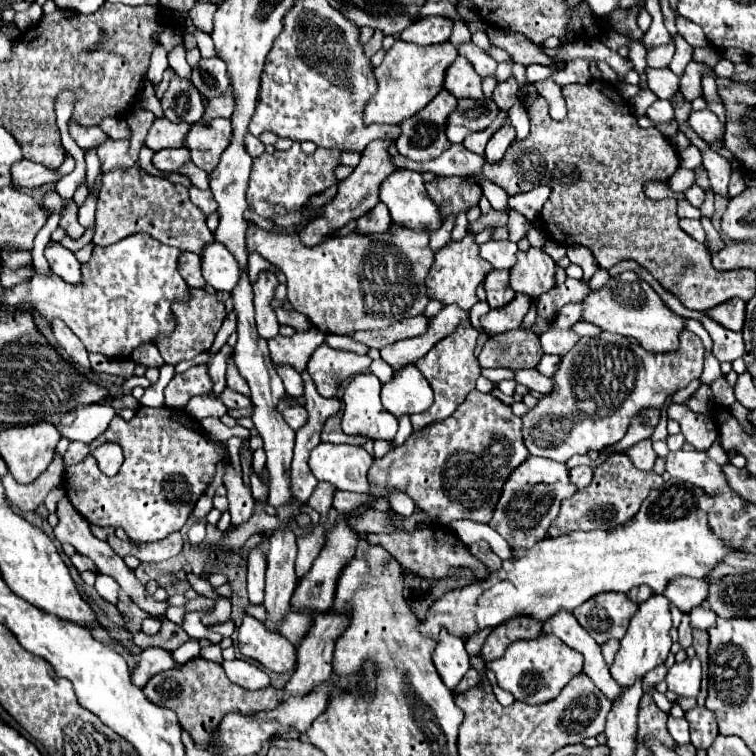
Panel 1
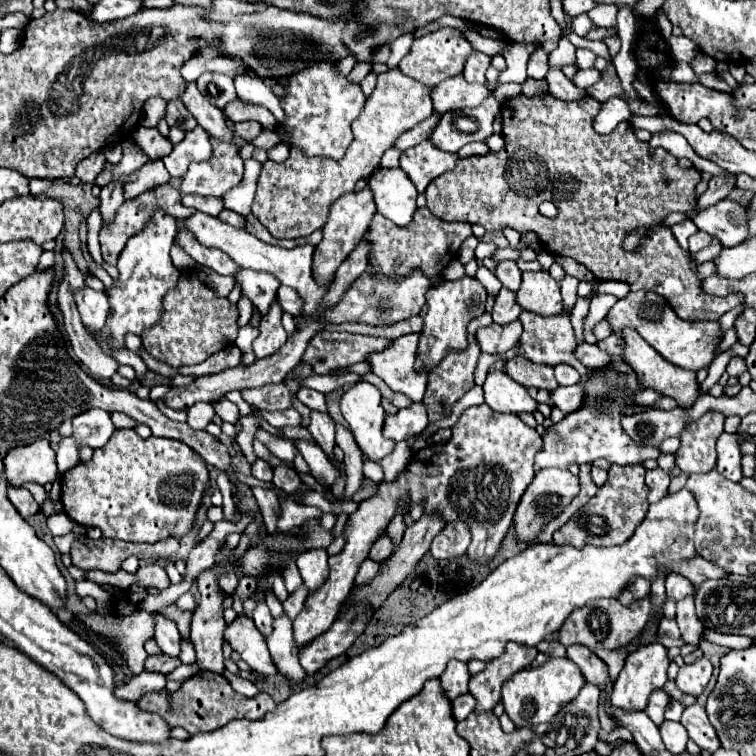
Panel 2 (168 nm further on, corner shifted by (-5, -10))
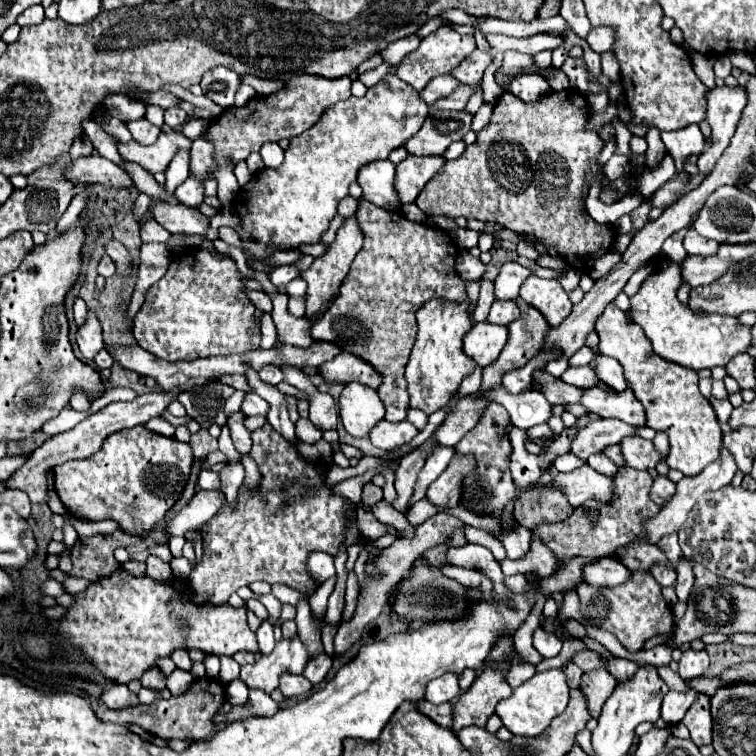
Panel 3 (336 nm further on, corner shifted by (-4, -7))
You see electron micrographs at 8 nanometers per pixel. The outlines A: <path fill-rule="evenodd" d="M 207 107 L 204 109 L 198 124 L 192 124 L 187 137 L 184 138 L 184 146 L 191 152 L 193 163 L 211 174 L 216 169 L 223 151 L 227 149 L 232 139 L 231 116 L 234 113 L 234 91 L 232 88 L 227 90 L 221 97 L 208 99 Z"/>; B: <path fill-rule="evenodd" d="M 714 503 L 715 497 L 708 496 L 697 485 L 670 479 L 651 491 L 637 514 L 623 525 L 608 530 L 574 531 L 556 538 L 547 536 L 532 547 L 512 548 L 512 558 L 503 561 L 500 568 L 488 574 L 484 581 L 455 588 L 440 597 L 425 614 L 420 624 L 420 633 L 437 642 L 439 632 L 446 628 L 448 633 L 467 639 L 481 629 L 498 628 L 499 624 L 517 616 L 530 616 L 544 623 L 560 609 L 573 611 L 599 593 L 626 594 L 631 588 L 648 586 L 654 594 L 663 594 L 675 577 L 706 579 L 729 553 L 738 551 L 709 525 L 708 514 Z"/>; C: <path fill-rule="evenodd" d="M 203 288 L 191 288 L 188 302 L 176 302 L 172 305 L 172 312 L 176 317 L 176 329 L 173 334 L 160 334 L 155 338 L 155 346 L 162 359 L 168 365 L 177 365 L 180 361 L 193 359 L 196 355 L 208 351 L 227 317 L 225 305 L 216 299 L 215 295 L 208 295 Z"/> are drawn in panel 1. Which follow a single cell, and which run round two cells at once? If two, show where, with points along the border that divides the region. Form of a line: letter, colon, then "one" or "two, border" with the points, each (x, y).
A: two, border (229, 118), (215, 117), (209, 121), (200, 122)
B: one
C: one

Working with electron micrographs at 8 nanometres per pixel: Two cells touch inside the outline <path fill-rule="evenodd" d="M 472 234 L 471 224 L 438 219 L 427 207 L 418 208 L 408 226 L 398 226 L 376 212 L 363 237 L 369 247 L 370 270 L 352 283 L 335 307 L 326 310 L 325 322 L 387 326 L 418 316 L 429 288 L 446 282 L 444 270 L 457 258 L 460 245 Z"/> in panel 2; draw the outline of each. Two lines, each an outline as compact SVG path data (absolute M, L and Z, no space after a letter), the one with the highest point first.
M427 207L418 208L408 226L398 226L376 212L363 240L368 243L367 261L371 274L381 274L399 282L413 270L421 270L430 279L431 288L445 283L444 270L457 258L460 245L472 235L471 224L447 222L436 218Z
M366 270L352 286L345 291L342 300L335 307L328 308L324 314L325 322L329 324L365 323L366 325L394 325L398 321L419 315L426 303L425 295L431 288L430 279L423 275L421 270L413 270L409 277L404 277L399 282L371 274Z

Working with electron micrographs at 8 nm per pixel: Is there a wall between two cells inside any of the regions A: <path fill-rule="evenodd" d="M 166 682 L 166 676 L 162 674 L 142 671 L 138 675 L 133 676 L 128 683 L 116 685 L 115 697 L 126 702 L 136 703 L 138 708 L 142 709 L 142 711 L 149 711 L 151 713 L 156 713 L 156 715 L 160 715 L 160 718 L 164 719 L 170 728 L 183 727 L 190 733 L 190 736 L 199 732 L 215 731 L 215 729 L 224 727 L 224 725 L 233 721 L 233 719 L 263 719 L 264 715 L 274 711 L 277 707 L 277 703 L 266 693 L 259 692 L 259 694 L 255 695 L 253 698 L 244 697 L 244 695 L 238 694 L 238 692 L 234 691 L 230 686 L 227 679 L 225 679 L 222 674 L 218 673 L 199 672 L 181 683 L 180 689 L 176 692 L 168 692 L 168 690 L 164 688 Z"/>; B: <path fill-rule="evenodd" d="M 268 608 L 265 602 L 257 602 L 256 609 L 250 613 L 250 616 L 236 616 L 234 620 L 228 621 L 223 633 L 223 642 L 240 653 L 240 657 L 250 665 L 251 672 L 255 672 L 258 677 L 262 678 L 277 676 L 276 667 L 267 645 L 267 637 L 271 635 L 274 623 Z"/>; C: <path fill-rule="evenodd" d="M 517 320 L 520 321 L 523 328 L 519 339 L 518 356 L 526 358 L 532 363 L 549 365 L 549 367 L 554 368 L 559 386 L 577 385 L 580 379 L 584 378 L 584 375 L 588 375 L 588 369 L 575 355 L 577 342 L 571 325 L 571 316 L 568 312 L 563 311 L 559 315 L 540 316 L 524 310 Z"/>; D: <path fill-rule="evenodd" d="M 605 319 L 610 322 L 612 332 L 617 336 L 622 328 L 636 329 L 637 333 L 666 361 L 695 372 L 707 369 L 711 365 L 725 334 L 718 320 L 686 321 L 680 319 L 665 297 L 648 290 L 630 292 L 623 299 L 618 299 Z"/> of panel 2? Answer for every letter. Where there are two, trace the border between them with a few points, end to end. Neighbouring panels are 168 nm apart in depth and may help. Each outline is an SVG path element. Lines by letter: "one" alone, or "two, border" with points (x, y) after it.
A: two, border (164, 688), (143, 694), (135, 702)
B: two, border (250, 615), (254, 625), (266, 638)
C: two, border (553, 367), (559, 363), (569, 364), (579, 372), (581, 377)
D: one

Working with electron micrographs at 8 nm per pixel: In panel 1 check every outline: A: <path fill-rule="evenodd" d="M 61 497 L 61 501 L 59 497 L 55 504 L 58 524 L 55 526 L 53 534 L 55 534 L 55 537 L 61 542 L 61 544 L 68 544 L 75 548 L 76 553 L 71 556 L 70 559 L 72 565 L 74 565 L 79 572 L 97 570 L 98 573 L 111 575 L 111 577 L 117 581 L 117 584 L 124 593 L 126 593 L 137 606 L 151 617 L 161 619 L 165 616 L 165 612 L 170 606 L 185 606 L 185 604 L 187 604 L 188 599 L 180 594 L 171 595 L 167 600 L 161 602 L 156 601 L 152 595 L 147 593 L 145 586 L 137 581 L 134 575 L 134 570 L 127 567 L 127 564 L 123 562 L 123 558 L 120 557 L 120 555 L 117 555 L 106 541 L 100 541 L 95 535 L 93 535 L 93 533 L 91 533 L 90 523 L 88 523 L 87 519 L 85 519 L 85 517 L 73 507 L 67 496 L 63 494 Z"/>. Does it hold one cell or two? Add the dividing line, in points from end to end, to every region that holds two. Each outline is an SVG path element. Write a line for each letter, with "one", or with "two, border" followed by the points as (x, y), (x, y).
A: two, border (76, 552), (85, 555), (95, 565), (96, 569)

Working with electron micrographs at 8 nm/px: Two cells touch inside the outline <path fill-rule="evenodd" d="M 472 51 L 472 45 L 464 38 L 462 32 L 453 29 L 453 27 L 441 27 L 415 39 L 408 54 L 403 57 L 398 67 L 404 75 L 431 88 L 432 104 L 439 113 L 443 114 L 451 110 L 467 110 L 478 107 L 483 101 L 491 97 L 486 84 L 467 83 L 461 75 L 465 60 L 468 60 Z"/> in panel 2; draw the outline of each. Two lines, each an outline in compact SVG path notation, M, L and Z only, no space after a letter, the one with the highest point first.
M441 27L432 33L427 33L415 39L408 54L398 64L400 71L415 81L423 83L426 87L434 88L445 79L462 74L465 60L472 54L473 47L464 38L462 32L453 27Z
M458 74L431 88L432 104L439 113L451 110L467 110L478 107L483 101L491 97L487 85L467 83Z

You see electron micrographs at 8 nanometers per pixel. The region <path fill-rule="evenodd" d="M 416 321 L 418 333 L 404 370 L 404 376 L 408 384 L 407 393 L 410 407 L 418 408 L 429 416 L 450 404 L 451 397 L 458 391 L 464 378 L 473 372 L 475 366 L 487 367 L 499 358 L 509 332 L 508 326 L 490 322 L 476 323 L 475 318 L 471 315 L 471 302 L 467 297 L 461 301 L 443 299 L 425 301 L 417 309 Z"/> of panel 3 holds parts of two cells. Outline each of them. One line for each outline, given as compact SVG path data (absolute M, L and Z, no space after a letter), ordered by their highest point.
M465 297L461 301L443 299L425 301L417 309L416 321L418 333L404 370L404 376L408 384L407 393L410 407L418 408L429 416L450 404L451 397L458 391L461 382L473 372L475 366L478 366L463 350L463 338L473 328L475 318L471 315L471 302L469 302L469 298Z
M475 322L463 338L463 350L478 366L487 367L499 358L508 336L508 326Z

